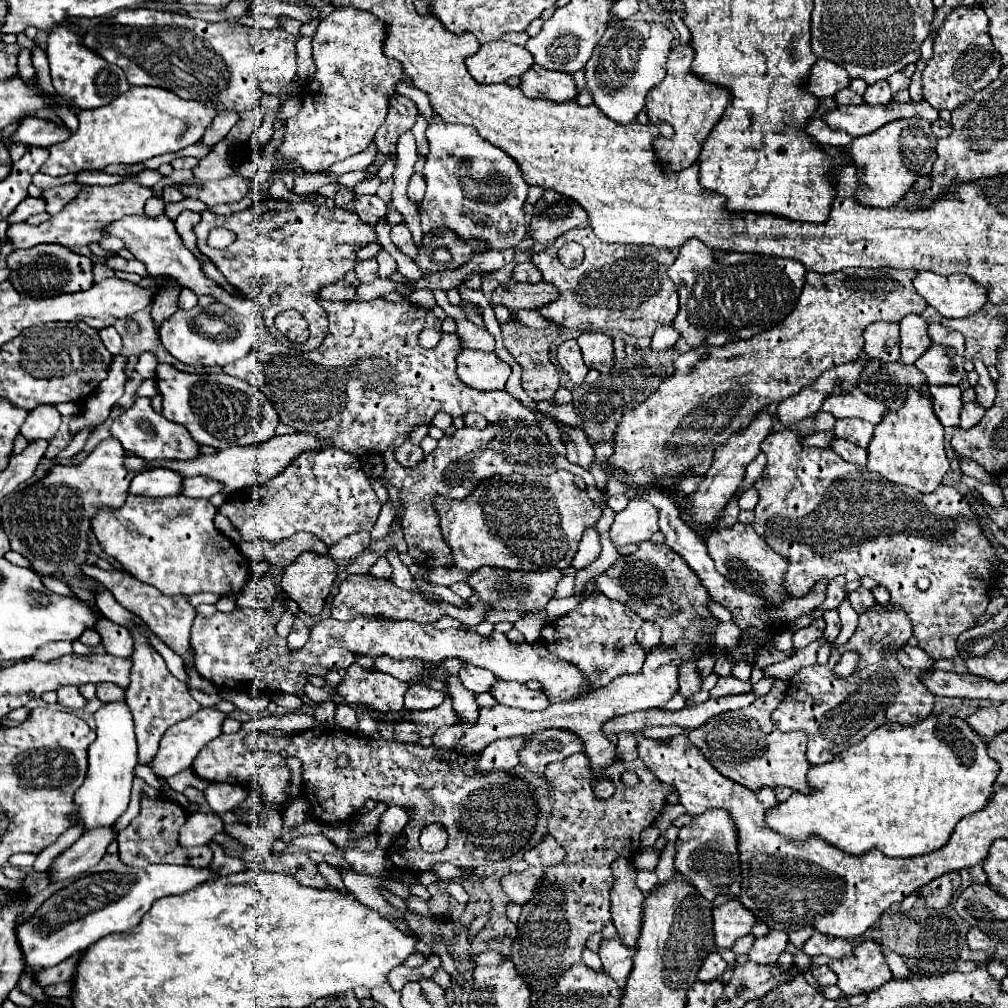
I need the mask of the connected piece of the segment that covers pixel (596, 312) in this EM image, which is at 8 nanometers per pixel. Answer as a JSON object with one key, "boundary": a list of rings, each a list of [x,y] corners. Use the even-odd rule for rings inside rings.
{"boundary":[[[585,226],[565,232],[543,252],[533,254],[533,258],[535,266],[543,272],[543,280],[561,290],[561,298],[545,306],[545,310],[539,310],[539,314],[565,328],[583,332],[623,332],[641,338],[653,336],[655,328],[663,324],[673,324],[677,316],[679,298],[675,284],[667,276],[667,268],[675,260],[671,250],[637,244],[605,244]],[[569,240],[585,246],[585,260],[575,270],[563,268],[557,260],[559,246]]]}

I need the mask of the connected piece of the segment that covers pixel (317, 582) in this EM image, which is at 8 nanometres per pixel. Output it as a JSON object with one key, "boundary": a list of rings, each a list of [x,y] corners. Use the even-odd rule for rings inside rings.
{"boundary":[[[301,554],[293,566],[285,568],[281,588],[291,600],[299,604],[305,614],[315,616],[323,610],[335,576],[337,564],[331,556]]]}

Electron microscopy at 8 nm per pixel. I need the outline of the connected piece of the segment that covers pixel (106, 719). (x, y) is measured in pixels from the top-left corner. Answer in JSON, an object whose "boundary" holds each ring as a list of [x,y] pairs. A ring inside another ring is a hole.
{"boundary":[[[125,700],[107,702],[95,714],[97,738],[89,746],[89,770],[85,782],[75,792],[75,804],[79,804],[79,820],[85,830],[97,826],[113,826],[117,818],[129,806],[131,782],[135,778],[133,770],[137,766],[137,742],[133,732],[133,716]]]}

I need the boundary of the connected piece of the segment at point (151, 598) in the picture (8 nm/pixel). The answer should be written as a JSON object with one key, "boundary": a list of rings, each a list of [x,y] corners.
{"boundary":[[[83,564],[81,566],[81,572],[85,572],[87,576],[99,580],[105,588],[109,588],[113,592],[113,596],[117,598],[117,602],[127,608],[129,612],[137,614],[139,618],[143,618],[143,622],[159,636],[161,642],[165,642],[175,654],[179,654],[185,662],[185,670],[189,672],[189,660],[191,660],[191,646],[189,646],[189,628],[191,628],[191,622],[195,618],[195,608],[189,604],[189,596],[163,596],[161,592],[157,592],[153,586],[147,586],[147,584],[141,584],[139,580],[131,578],[127,572],[107,572],[107,570],[101,570],[97,566],[91,566],[91,564]]]}

